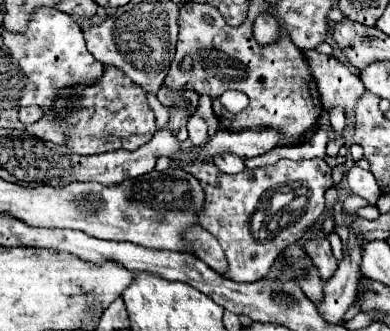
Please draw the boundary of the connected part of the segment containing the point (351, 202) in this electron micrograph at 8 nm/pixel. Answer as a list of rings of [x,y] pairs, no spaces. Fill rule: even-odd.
[[[349,195],[349,197],[345,199],[345,203],[343,203],[345,213],[349,213],[349,215],[355,215],[355,211],[357,211],[359,207],[365,207],[365,205],[367,205],[367,201],[363,201],[363,199],[357,197],[357,195]]]

